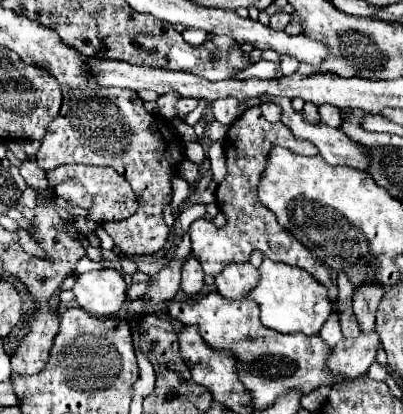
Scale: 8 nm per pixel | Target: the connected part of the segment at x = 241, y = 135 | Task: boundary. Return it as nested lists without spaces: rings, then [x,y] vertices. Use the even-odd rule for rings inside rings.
[[[258,107],[246,109],[244,115],[240,115],[230,125],[230,131],[224,141],[228,173],[226,173],[226,179],[216,189],[216,205],[224,213],[226,225],[218,228],[212,221],[205,218],[194,221],[189,227],[192,253],[198,257],[204,273],[216,275],[218,271],[222,271],[222,267],[226,263],[246,263],[248,255],[252,251],[262,251],[272,261],[282,261],[282,263],[306,269],[310,275],[314,275],[314,279],[318,283],[322,283],[326,287],[330,301],[336,301],[338,287],[332,281],[328,269],[322,263],[318,263],[298,239],[294,239],[286,229],[282,229],[278,225],[278,221],[270,209],[266,209],[258,203],[256,185],[266,167],[266,155],[270,153],[270,149],[274,145],[282,145],[282,147],[286,147],[294,153],[302,153],[302,155],[318,153],[318,151],[314,151],[314,147],[310,147],[310,143],[296,143],[296,139],[290,135],[290,131],[288,131],[288,127],[284,127],[284,123],[280,123],[280,121],[268,123],[262,117]]]

